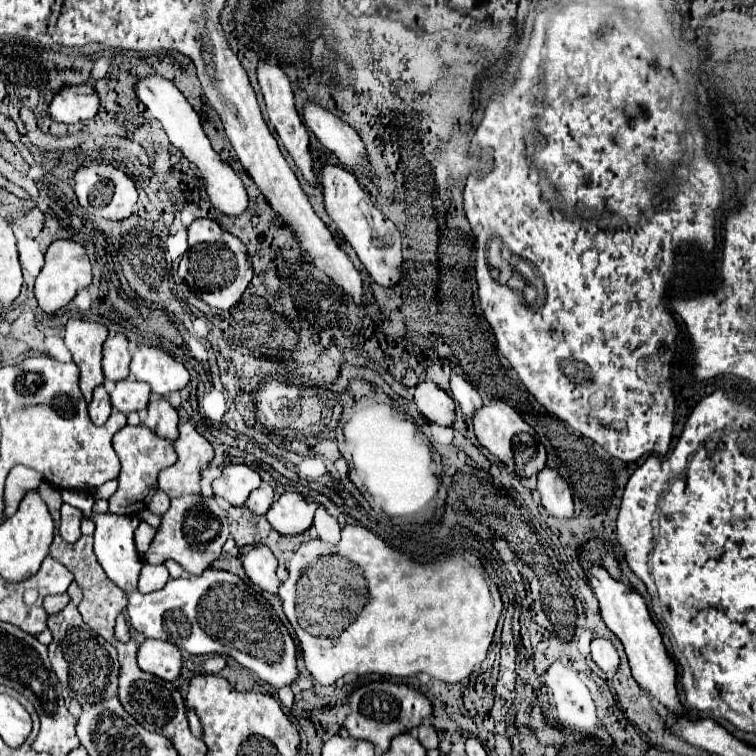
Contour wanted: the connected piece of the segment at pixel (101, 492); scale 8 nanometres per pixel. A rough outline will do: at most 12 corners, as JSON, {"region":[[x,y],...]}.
{"region":[[107,480],[99,488],[95,488],[93,496],[109,498],[115,488],[117,480]]}

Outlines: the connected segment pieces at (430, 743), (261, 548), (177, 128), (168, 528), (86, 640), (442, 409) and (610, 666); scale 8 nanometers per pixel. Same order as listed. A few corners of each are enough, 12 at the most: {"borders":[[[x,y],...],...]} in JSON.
{"borders":[[[421,726],[417,738],[427,750],[439,746],[433,726]],[[265,544],[241,550],[245,574],[277,594],[277,558]],[[151,74],[135,94],[171,144],[199,168],[227,216],[247,208],[245,188],[213,152],[199,114],[171,80]],[[201,494],[173,498],[143,558],[201,574],[229,522]],[[71,602],[49,618],[49,660],[79,704],[117,692],[117,650]],[[433,382],[415,386],[415,404],[433,424],[451,426],[455,402]],[[601,636],[591,640],[595,664],[613,672],[619,664],[615,646]]]}

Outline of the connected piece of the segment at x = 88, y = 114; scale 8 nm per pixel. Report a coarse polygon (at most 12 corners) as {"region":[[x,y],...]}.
{"region":[[91,82],[63,86],[49,104],[49,116],[73,124],[99,110]]}

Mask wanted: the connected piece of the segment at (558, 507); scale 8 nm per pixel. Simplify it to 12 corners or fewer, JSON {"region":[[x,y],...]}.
{"region":[[557,468],[537,474],[543,508],[557,518],[573,516],[569,484]]}

